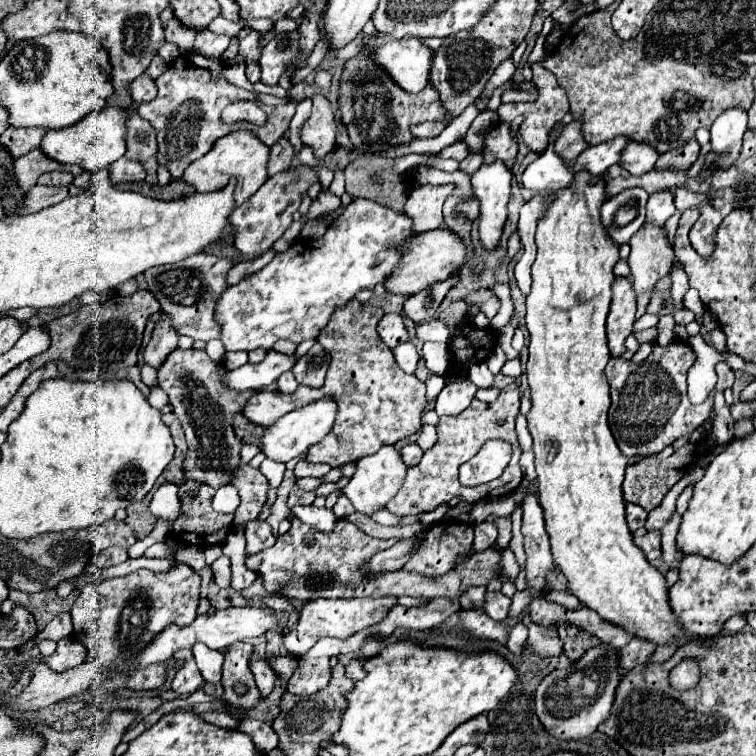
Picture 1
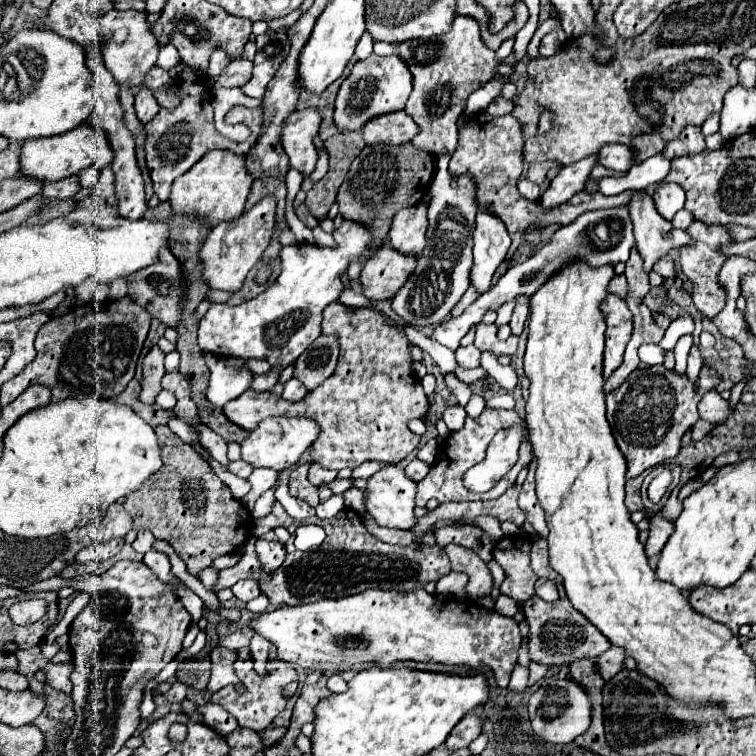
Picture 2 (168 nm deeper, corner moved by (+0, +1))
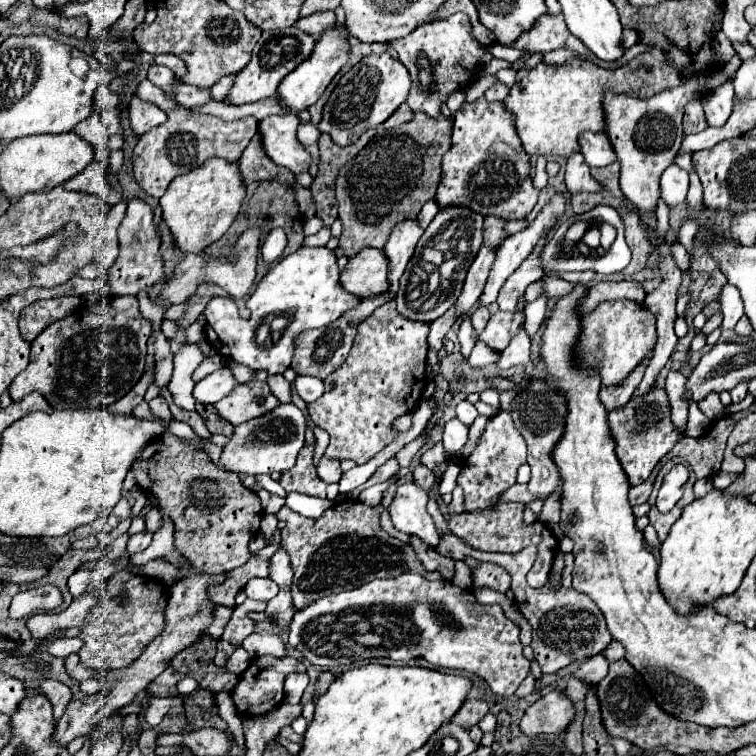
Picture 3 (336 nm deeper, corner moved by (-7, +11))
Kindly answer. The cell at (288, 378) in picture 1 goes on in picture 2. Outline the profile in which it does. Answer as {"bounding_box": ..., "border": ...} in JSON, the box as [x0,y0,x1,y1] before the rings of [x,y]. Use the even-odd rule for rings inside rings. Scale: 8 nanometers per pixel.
{"bounding_box":[282,378,306,402],"border":[[[290,378],[288,382],[284,382],[284,392],[282,392],[282,398],[286,398],[288,402],[298,402],[306,396],[306,388],[302,382],[298,382],[296,378]]]}

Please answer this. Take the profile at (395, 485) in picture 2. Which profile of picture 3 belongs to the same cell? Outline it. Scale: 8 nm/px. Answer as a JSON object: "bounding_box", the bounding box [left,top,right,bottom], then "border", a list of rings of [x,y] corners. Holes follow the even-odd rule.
{"bounding_box":[389,482,441,548],"border":[[[405,482],[397,486],[397,494],[389,506],[389,514],[395,530],[421,538],[429,548],[437,548],[441,542],[439,538],[441,530],[437,530],[425,506],[427,506],[425,490],[417,488],[415,482]]]}

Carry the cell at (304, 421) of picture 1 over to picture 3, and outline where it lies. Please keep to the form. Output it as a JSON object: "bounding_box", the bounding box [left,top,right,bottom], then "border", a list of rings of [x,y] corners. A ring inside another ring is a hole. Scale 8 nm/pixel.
{"bounding_box":[219,404,305,476],"border":[[[279,404],[269,414],[235,426],[229,442],[221,450],[219,468],[237,476],[287,472],[293,468],[295,458],[305,444],[305,428],[305,416],[295,404]]]}

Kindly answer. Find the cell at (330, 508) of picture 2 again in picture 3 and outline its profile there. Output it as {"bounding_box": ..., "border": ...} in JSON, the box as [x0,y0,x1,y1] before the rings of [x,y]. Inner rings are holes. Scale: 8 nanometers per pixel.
{"bounding_box":[285,492,333,518],"border":[[[289,492],[285,502],[293,512],[297,512],[305,518],[319,518],[327,508],[333,506],[331,500],[321,500],[321,498],[313,498],[313,496],[297,494],[297,492]]]}

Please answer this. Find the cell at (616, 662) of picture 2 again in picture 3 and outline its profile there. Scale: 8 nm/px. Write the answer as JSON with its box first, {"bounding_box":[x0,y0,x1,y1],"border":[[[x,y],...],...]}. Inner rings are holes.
{"bounding_box":[575,654,609,686],"border":[[[597,654],[579,666],[579,670],[575,672],[575,678],[579,678],[587,686],[595,686],[601,682],[603,676],[607,676],[607,668],[609,668],[609,662],[603,658],[603,654]]]}

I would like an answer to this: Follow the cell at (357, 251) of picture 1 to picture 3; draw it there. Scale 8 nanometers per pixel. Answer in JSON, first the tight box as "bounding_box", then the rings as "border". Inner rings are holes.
{"bounding_box":[205,246,359,374],"border":[[[303,246],[297,252],[283,258],[281,262],[277,262],[275,268],[269,268],[269,272],[259,280],[255,292],[251,294],[251,298],[245,304],[251,312],[251,316],[247,320],[239,316],[237,304],[231,298],[219,298],[219,296],[211,298],[205,306],[205,320],[207,320],[205,322],[205,338],[217,350],[217,354],[231,358],[239,364],[245,364],[255,372],[265,370],[267,374],[283,374],[291,364],[293,340],[297,334],[301,334],[303,330],[309,330],[309,328],[327,326],[329,322],[337,320],[343,312],[347,312],[349,308],[355,308],[359,304],[359,300],[355,300],[353,294],[349,294],[341,288],[337,282],[339,274],[340,269],[337,268],[335,252],[331,252],[327,248]]]}

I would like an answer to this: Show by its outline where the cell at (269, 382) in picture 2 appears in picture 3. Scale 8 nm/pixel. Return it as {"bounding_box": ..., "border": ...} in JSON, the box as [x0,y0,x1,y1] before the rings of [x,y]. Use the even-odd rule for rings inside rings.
{"bounding_box":[227,362,255,382],"border":[[[229,362],[227,366],[231,368],[231,372],[233,372],[233,378],[235,378],[237,382],[249,382],[249,380],[255,376],[255,372],[253,372],[251,368],[243,366],[243,364],[237,364],[237,362]]]}

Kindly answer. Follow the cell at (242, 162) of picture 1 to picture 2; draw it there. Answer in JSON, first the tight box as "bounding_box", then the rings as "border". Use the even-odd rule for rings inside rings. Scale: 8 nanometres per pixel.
{"bounding_box":[168,148,254,226],"border":[[[218,148],[210,150],[210,154],[204,154],[202,162],[198,162],[194,170],[188,170],[174,180],[168,200],[174,212],[196,214],[198,218],[206,218],[206,222],[216,226],[224,220],[234,220],[244,212],[252,182],[254,180],[250,178],[250,174],[246,174],[246,156],[230,154],[230,150]]]}

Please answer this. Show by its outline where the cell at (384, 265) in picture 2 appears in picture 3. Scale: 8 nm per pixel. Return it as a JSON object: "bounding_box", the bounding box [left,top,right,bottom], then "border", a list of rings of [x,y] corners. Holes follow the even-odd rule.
{"bounding_box":[339,248,389,298],"border":[[[365,248],[357,256],[349,258],[347,266],[339,274],[339,284],[345,292],[357,298],[367,298],[387,290],[387,274],[389,268],[383,250]]]}

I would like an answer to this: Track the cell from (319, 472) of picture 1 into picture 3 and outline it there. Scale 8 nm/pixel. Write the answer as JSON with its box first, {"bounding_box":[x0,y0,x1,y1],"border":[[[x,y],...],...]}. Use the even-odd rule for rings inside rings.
{"bounding_box":[317,456,341,484],"border":[[[323,456],[317,464],[317,474],[319,478],[325,482],[325,484],[333,484],[333,482],[339,482],[341,480],[341,468],[339,468],[339,462],[337,460],[331,460],[327,456]]]}

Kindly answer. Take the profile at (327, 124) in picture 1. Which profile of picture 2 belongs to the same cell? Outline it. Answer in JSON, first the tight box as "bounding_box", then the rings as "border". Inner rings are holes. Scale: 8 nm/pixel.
{"bounding_box":[282,106,322,176],"border":[[[308,106],[290,114],[282,128],[282,146],[290,158],[290,166],[306,176],[312,174],[318,162],[314,138],[320,134],[320,124],[322,112],[314,106]]]}

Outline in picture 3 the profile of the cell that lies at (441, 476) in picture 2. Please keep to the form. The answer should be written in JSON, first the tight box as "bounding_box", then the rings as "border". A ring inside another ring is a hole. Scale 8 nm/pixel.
{"bounding_box":[457,410,527,512],"border":[[[501,410],[497,416],[489,418],[487,428],[477,442],[477,448],[463,462],[461,474],[457,478],[457,484],[463,488],[465,512],[481,512],[497,506],[501,494],[515,484],[517,470],[521,464],[525,464],[525,456],[527,456],[525,440],[515,430],[511,414],[507,410]]]}

